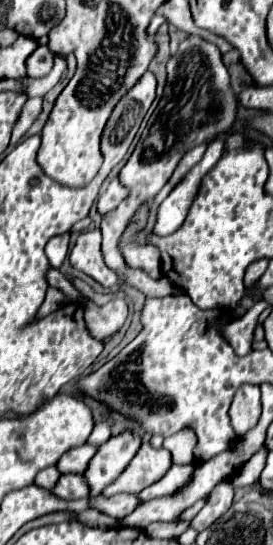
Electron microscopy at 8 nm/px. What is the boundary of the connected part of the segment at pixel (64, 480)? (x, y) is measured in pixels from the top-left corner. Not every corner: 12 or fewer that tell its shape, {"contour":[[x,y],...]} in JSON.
{"contour":[[61,475],[51,493],[59,499],[89,497],[83,475]]}

